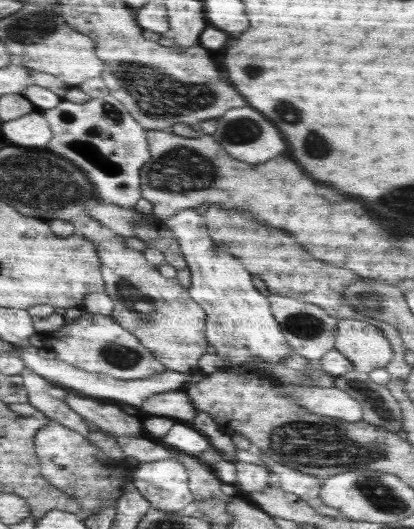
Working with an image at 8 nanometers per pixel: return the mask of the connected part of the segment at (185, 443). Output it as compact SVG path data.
M176 423L162 439L162 444L172 449L178 449L182 453L188 453L188 455L198 457L204 453L211 443L207 437L204 437L202 433L198 433L196 428L188 427L188 425L182 423Z

